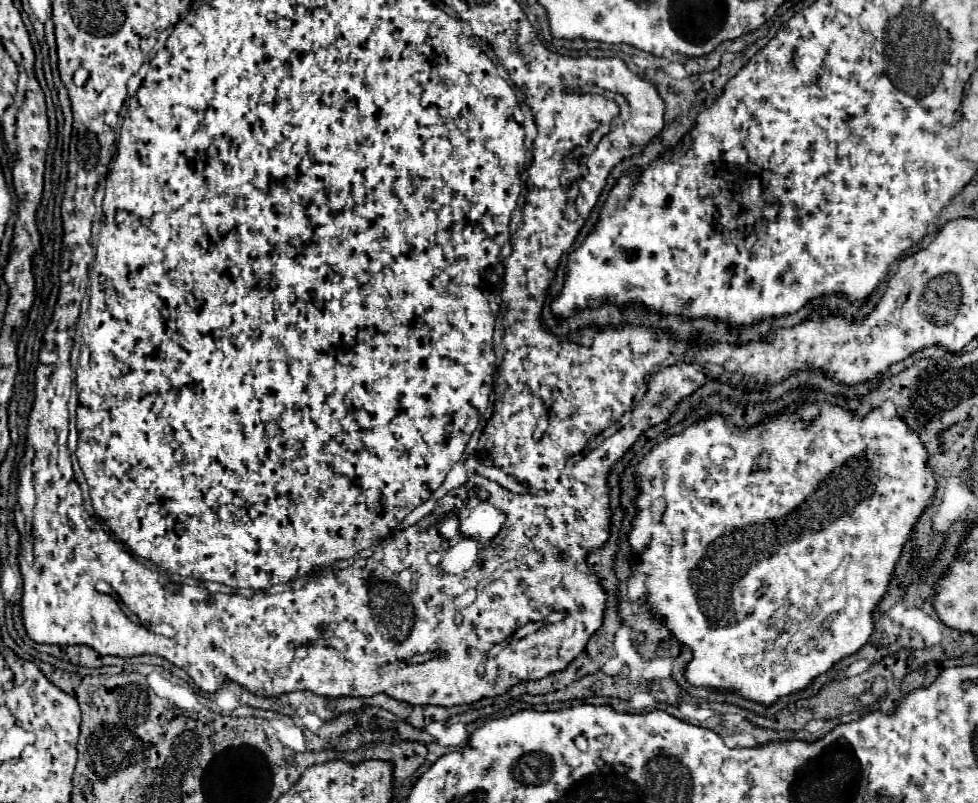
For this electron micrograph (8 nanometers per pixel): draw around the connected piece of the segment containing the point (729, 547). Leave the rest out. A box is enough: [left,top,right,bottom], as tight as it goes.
[628,402,936,706]

